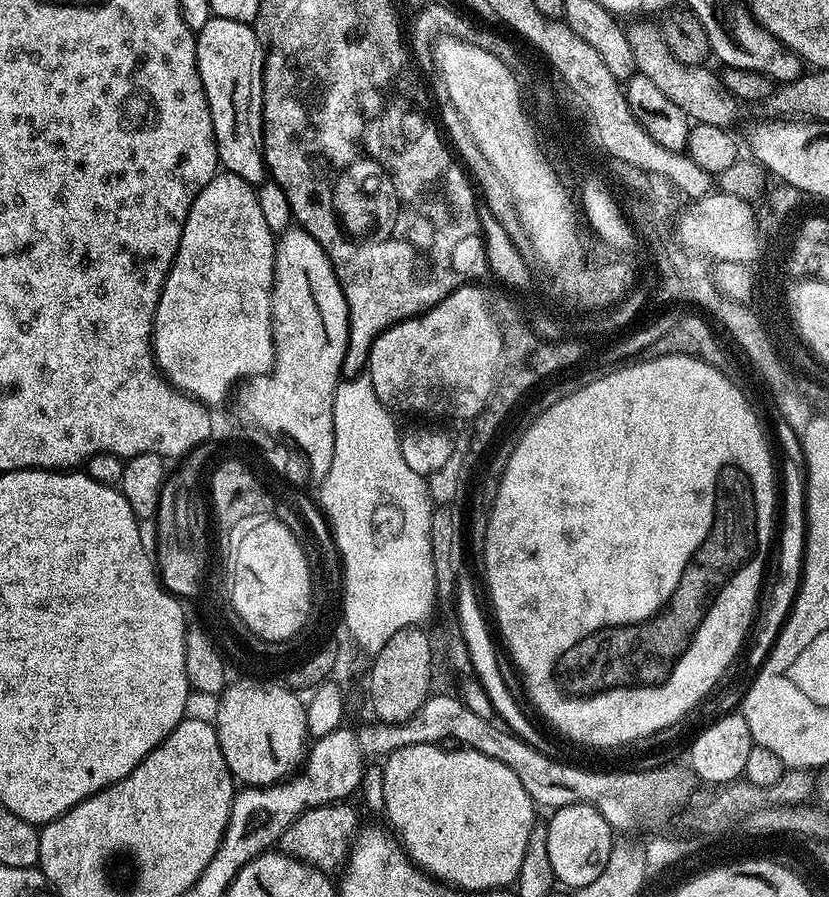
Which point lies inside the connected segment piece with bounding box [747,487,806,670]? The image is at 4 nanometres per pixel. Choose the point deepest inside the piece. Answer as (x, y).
(792, 542)

